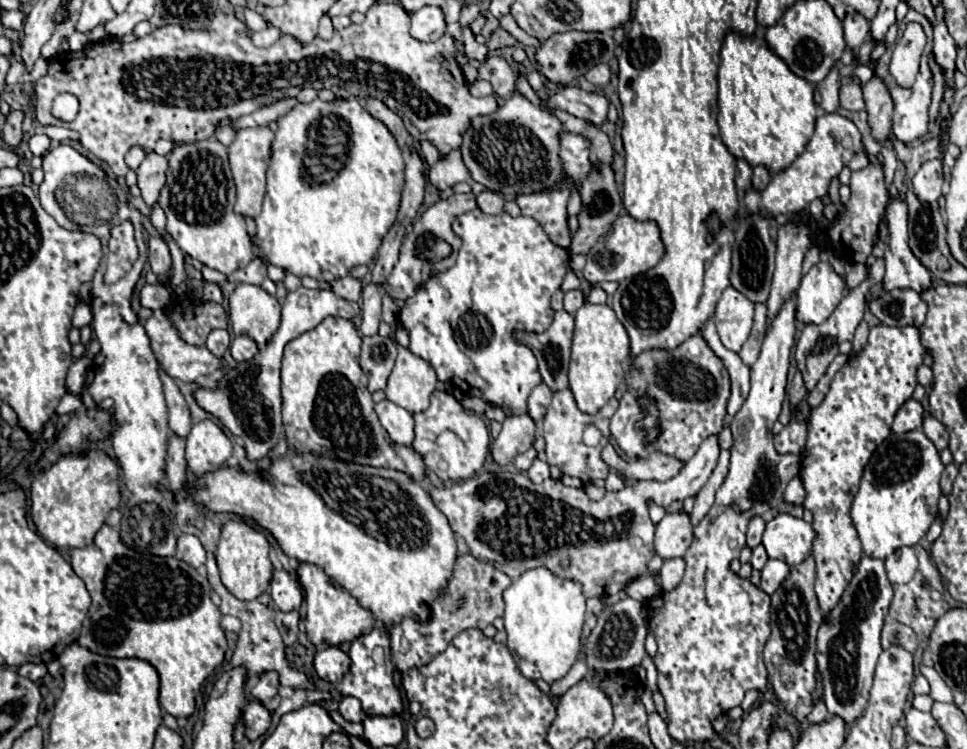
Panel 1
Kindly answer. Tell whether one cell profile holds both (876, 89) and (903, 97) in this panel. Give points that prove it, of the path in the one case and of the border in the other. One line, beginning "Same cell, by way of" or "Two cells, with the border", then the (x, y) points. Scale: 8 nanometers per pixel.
Two cells, with the border (874, 74), (876, 74), (877, 76), (881, 76), (886, 81), (888, 90), (890, 91), (890, 96), (893, 100), (894, 109), (891, 127), (892, 136)

